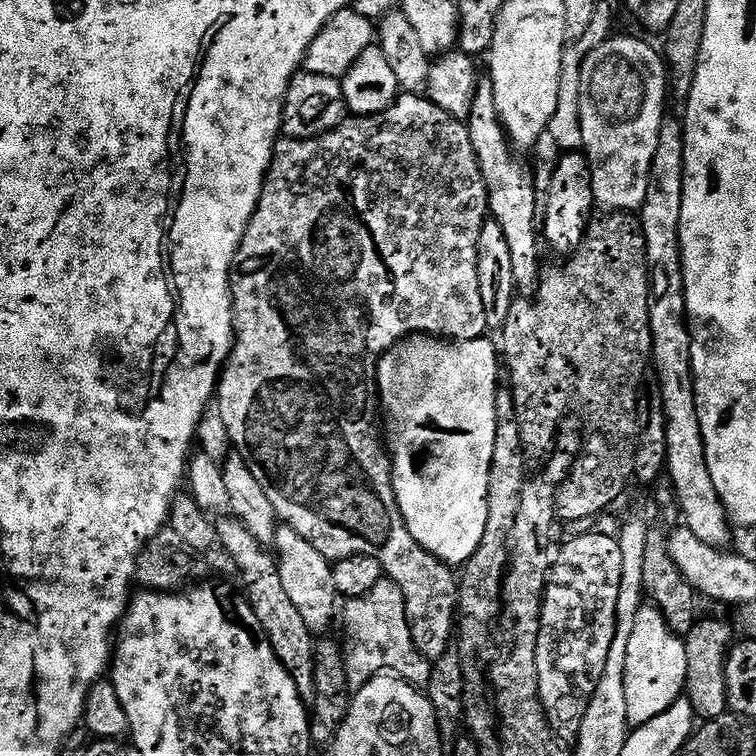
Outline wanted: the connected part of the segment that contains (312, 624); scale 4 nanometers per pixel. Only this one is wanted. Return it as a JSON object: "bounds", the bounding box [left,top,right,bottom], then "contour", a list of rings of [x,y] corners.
{"bounds":[274,526,338,634],"contour":[[[280,526],[276,529],[276,543],[274,545],[275,553],[278,555],[278,563],[280,565],[280,577],[282,578],[282,586],[286,586],[286,594],[290,594],[290,598],[294,601],[294,606],[298,606],[298,614],[302,614],[302,618],[306,621],[306,626],[313,634],[324,634],[328,627],[332,624],[332,619],[338,616],[338,608],[336,612],[336,600],[338,601],[338,593],[334,586],[334,574],[332,573],[333,565],[322,554],[318,554],[318,550],[314,550],[314,546],[310,544],[292,527]]]}

